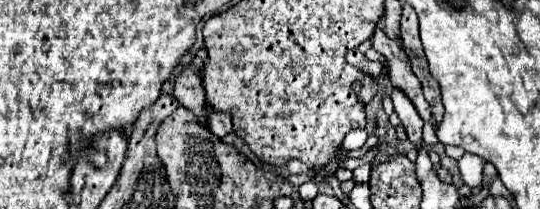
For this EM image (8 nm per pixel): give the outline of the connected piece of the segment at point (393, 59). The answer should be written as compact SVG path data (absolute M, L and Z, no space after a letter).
M377 27L373 39L373 49L377 49L381 55L385 55L387 59L387 69L389 69L389 79L391 79L391 85L401 89L409 99L411 103L415 105L417 113L421 115L423 121L429 121L431 119L431 111L429 111L429 103L425 101L423 97L423 91L421 91L421 83L419 79L413 75L411 67L409 67L409 57L407 53L403 51L401 43L399 41L393 41L389 39L381 27Z

